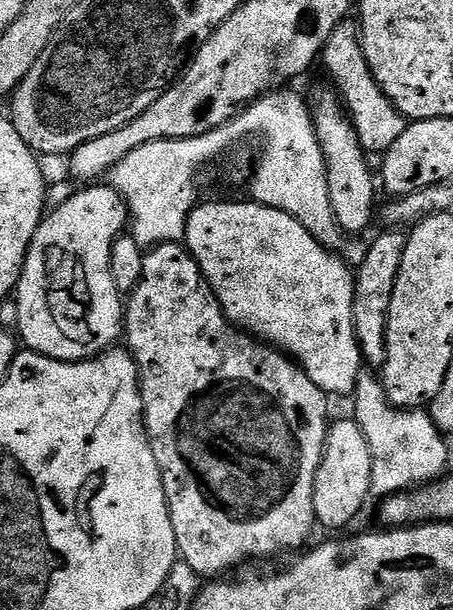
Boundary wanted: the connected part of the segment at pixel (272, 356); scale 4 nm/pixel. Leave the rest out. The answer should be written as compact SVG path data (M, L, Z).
M164 242L162 246L154 246L148 251L143 260L143 276L139 280L139 284L133 289L133 293L128 295L127 305L123 310L123 338L127 343L128 349L131 351L133 358L137 361L137 371L141 375L141 399L145 405L145 430L149 434L149 443L155 452L155 464L159 464L159 472L163 480L163 488L167 496L167 504L169 505L169 515L171 516L171 528L175 528L175 540L177 541L177 552L180 561L186 562L201 580L217 580L228 572L232 566L237 566L240 562L249 562L252 558L273 558L276 554L285 554L288 550L297 552L306 545L305 541L312 536L313 530L317 526L317 517L315 516L315 476L319 472L319 464L323 460L323 452L325 451L325 441L329 435L331 425L331 417L329 418L329 402L330 399L319 388L319 384L315 384L315 380L311 380L311 376L307 376L307 372L302 366L298 366L294 359L286 356L282 351L250 336L246 331L236 327L230 322L228 316L223 312L223 308L219 304L219 300L213 295L213 289L207 284L207 280L203 276L203 272L199 268L196 258L189 253L188 249L181 242Z

